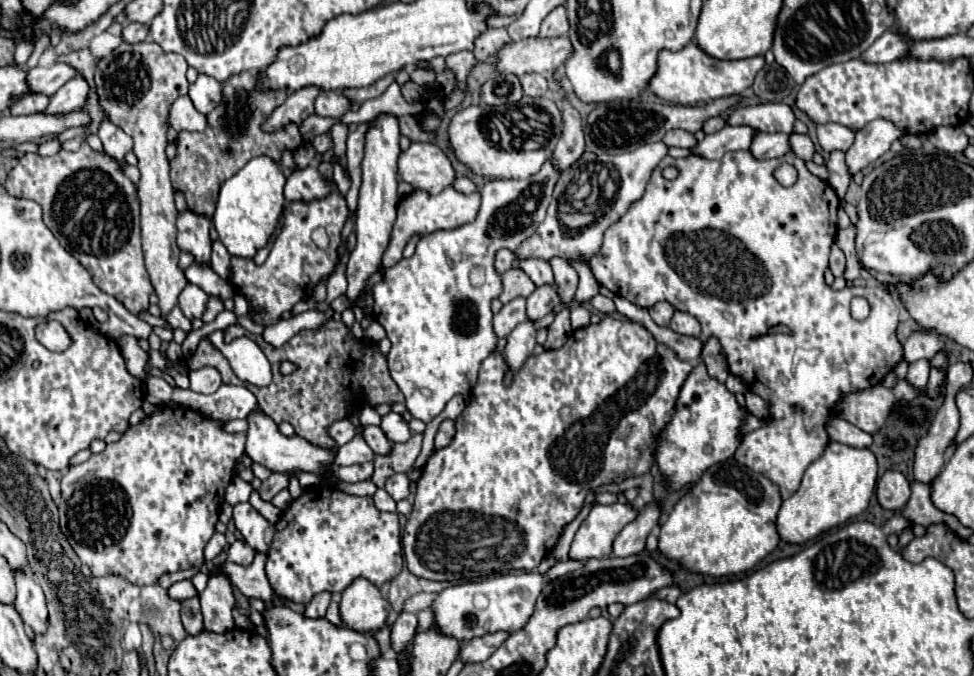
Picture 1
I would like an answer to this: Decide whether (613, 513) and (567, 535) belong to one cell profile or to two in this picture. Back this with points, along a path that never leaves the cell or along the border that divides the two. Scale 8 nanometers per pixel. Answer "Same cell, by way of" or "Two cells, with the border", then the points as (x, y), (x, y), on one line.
Two cells, with the border (570, 558), (570, 548), (574, 536), (578, 528), (580, 528), (580, 524), (586, 520), (586, 516), (592, 510), (592, 506), (598, 504)

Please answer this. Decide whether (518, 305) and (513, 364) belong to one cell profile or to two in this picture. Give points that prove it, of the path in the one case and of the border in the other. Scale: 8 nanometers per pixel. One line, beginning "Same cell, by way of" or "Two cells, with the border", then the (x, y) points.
Two cells, with the border (507, 338), (508, 334), (518, 324), (529, 319)

